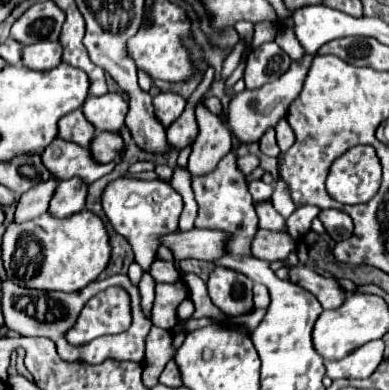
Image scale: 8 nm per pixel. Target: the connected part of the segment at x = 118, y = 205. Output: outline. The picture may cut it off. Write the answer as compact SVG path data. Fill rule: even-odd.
M118 178L104 188L100 202L114 230L132 244L135 261L142 266L144 272L150 272L150 266L158 250L158 238L162 234L178 230L178 216L182 212L182 196L168 182L162 182L162 180Z

